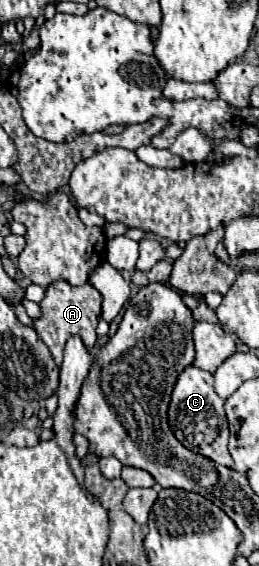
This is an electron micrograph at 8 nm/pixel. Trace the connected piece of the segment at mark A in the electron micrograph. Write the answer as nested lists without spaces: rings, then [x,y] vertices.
[[[58,280],[56,284],[50,284],[46,288],[46,298],[40,302],[40,308],[42,308],[42,318],[34,322],[36,332],[42,338],[42,342],[50,348],[50,354],[58,366],[62,366],[64,346],[72,336],[80,336],[88,350],[94,348],[98,340],[96,326],[100,322],[100,308],[102,308],[102,294],[94,286],[84,284],[76,288],[76,286],[70,286],[68,282]]]

